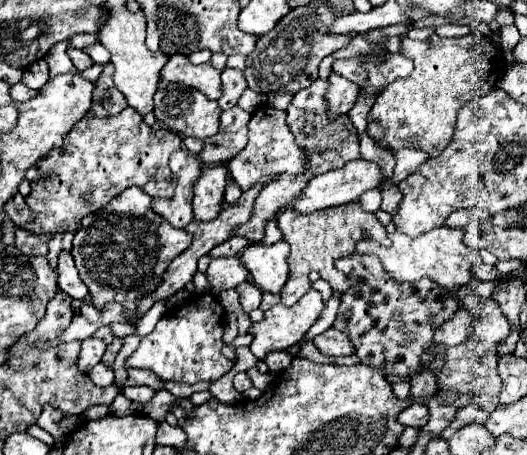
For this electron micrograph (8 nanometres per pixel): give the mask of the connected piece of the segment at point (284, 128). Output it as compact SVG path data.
M272 106L258 108L248 122L248 146L228 164L232 180L246 192L262 176L270 174L302 174L306 170L306 152L294 142L294 136L286 124L286 112Z

